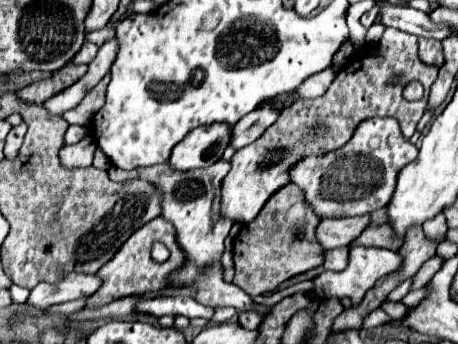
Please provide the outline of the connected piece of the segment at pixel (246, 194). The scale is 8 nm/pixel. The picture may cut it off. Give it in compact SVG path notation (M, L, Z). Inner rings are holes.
M385 28L379 42L381 52L367 52L363 58L351 60L331 82L329 90L317 100L295 100L291 106L283 108L277 122L263 132L263 136L237 150L231 162L231 172L225 176L221 186L221 212L235 222L251 222L265 202L281 188L291 182L289 170L307 156L325 156L349 142L359 122L373 116L395 118L401 126L401 134L411 138L415 126L421 120L429 96L429 88L437 78L437 66L427 66L417 56L417 38L411 34ZM399 78L399 84L387 86L389 80ZM409 82L421 82L425 96L421 102L407 102L403 98L403 88Z

